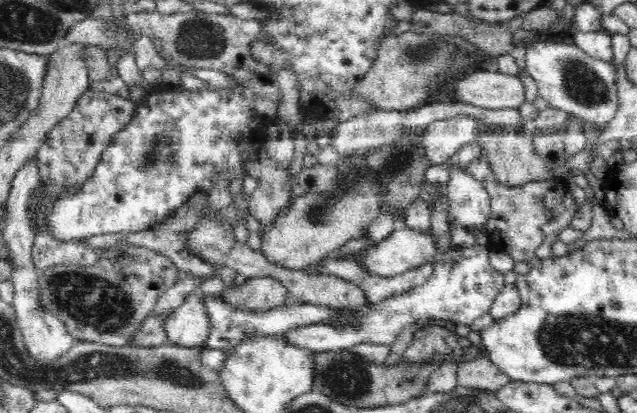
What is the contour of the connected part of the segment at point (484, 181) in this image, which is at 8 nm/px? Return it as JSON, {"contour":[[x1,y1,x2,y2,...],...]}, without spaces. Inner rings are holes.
{"contour":[[483,157,471,161,466,170,483,185,491,198,491,218,485,227,490,238,488,250,508,254,514,262,530,262,536,258,535,251,542,247,543,240,551,234,558,236,561,230,571,227,571,220,579,210,570,186,561,179,551,178,541,183,535,181,509,187,496,181,489,163],[548,210,554,211,553,219,548,218]]}

